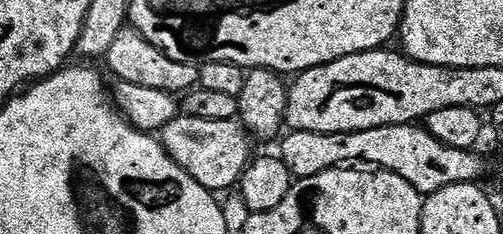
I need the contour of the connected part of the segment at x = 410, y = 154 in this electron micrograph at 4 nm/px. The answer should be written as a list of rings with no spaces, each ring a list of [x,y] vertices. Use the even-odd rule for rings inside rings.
[[[415,123],[373,127],[369,131],[356,133],[291,131],[288,134],[287,138],[282,138],[283,146],[277,149],[277,153],[295,179],[321,175],[327,169],[343,167],[348,163],[366,163],[388,173],[401,175],[401,179],[408,181],[418,193],[430,195],[450,185],[478,182],[478,177],[483,173],[483,161],[478,157],[478,152],[449,147],[433,139],[425,127]]]

